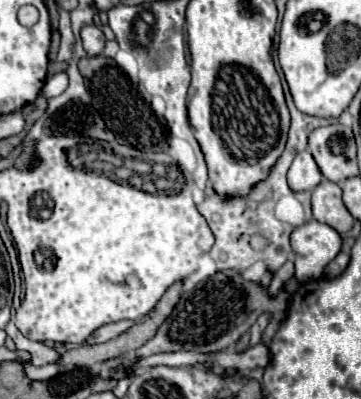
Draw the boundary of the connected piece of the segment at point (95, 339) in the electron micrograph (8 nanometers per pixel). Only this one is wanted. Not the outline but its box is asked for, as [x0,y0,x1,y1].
[86,321,134,345]

